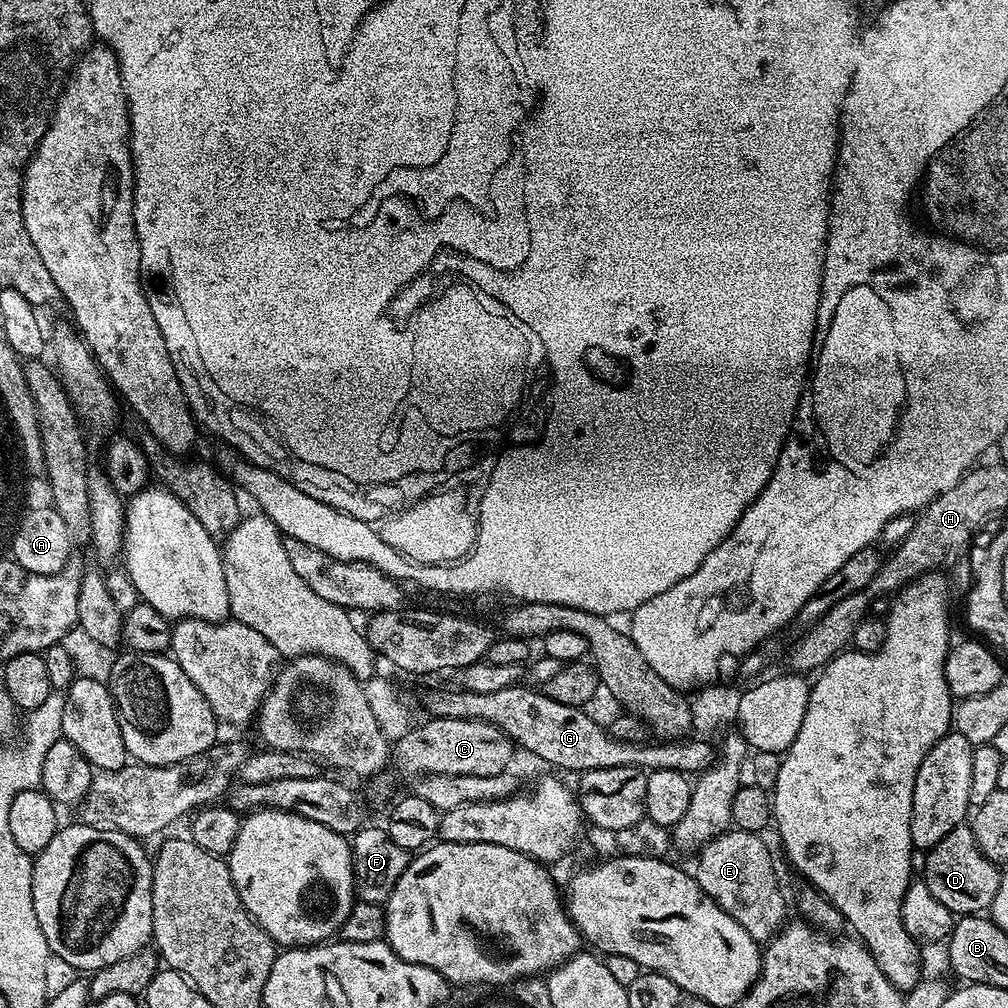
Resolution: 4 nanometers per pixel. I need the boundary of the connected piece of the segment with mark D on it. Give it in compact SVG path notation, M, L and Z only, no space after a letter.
M971 827L950 830L942 842L927 849L922 880L938 902L953 914L984 914L989 911L998 894L1001 869L980 849Z

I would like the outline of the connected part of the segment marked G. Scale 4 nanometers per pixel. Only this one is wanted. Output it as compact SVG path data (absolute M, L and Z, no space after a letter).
M519 684L492 694L474 694L465 688L447 691L444 686L436 686L438 712L434 718L488 721L511 737L513 743L519 747L521 745L538 759L562 770L576 772L575 774L583 774L592 769L612 769L620 765L630 765L647 771L670 769L685 774L699 774L718 759L717 747L704 738L662 740L656 742L658 744L616 739L584 708L565 706L562 702L554 701L546 692L524 687L525 685Z

